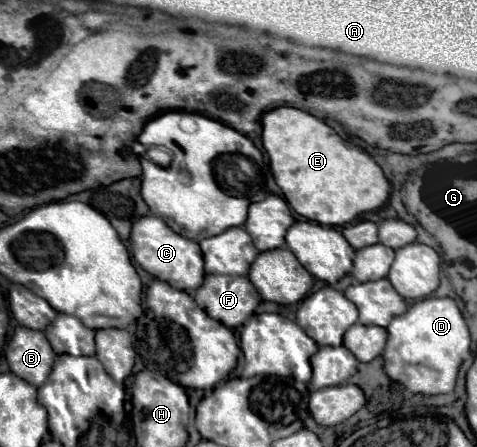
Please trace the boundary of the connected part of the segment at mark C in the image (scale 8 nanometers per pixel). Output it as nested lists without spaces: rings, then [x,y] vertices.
[[[144,215],[132,225],[132,255],[136,263],[148,271],[150,275],[158,277],[160,281],[166,281],[174,289],[188,291],[188,289],[198,289],[204,279],[204,259],[200,245],[192,239],[186,239],[178,233],[174,233],[160,217],[156,215]]]

